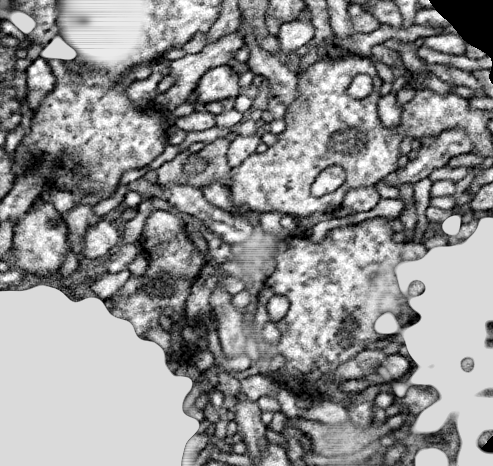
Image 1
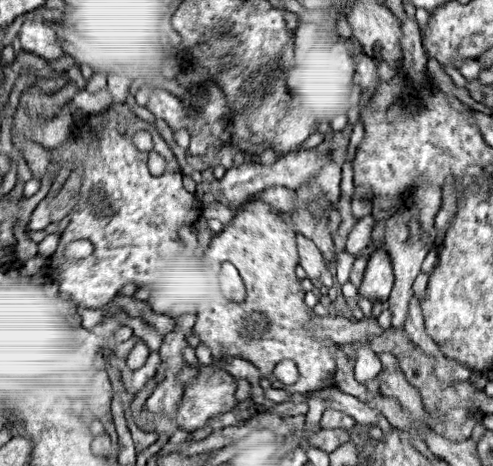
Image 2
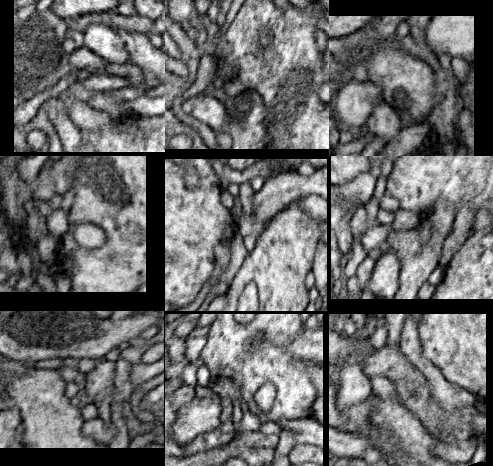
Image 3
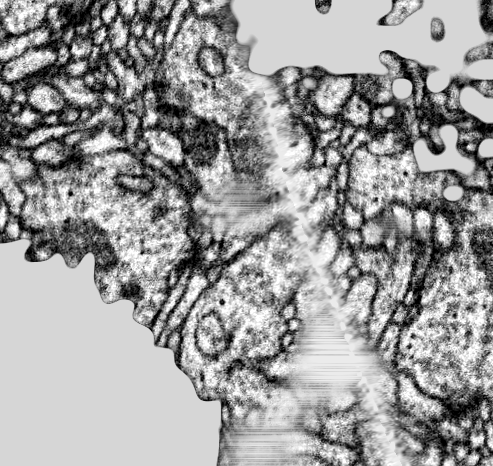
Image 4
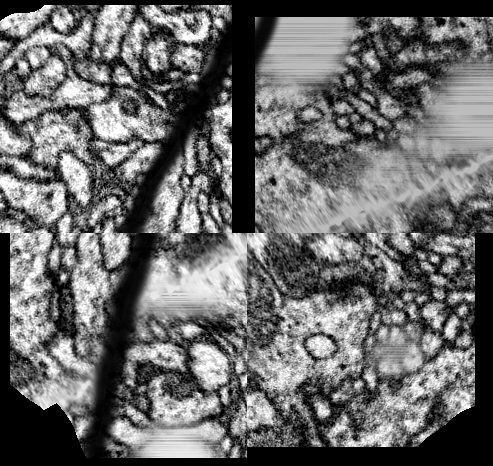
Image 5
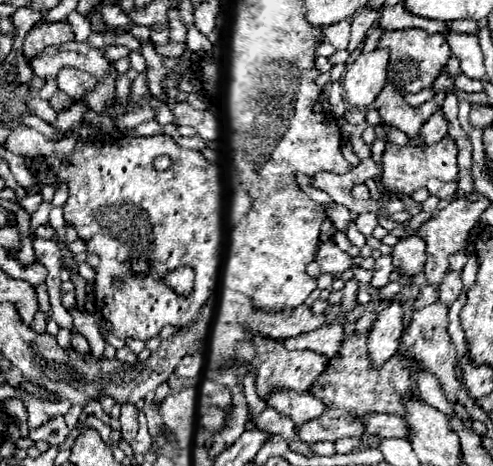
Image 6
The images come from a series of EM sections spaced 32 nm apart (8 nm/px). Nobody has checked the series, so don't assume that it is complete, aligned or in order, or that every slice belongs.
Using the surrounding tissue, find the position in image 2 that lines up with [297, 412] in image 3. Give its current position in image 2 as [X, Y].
[321, 383]

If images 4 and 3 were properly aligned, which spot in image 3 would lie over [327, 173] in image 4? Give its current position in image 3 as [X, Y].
[368, 161]

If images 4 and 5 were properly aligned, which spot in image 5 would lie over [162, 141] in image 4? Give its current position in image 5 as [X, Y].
[332, 251]

